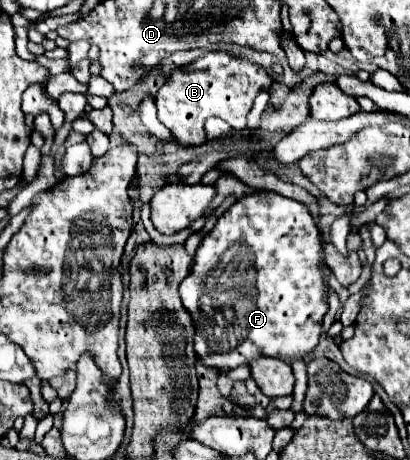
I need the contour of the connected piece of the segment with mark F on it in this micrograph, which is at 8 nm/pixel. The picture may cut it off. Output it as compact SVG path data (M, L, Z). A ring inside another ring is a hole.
M257 190L253 194L243 196L241 200L237 200L227 212L225 216L221 216L215 224L215 228L203 238L201 246L195 252L193 258L193 268L191 274L179 284L179 296L183 302L183 308L191 314L191 320L195 322L195 336L193 336L193 348L197 358L201 360L203 366L207 368L215 368L219 372L229 372L237 366L249 366L253 358L279 358L279 360L303 360L307 358L313 348L319 342L319 334L321 334L321 320L327 314L329 306L325 302L325 284L323 284L323 274L319 270L319 254L321 254L321 242L319 242L319 232L317 226L313 222L313 216L309 214L305 204L299 204L291 198L285 198L277 192L269 192L269 190Z

